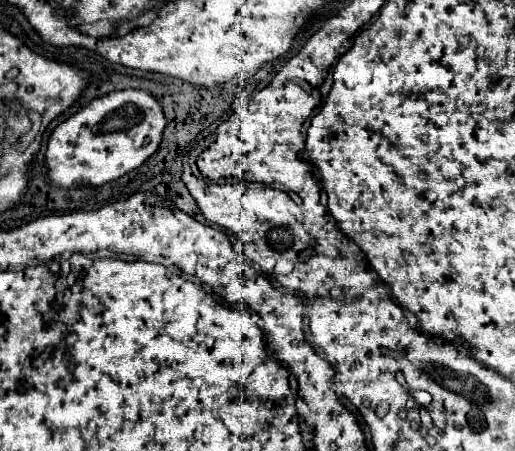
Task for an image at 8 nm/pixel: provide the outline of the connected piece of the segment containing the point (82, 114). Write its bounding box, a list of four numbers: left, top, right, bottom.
[44,89,166,189]

